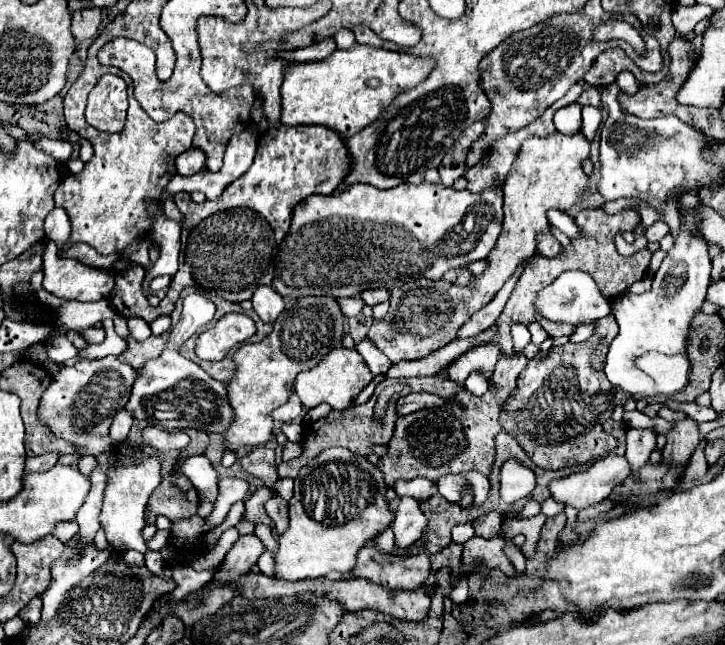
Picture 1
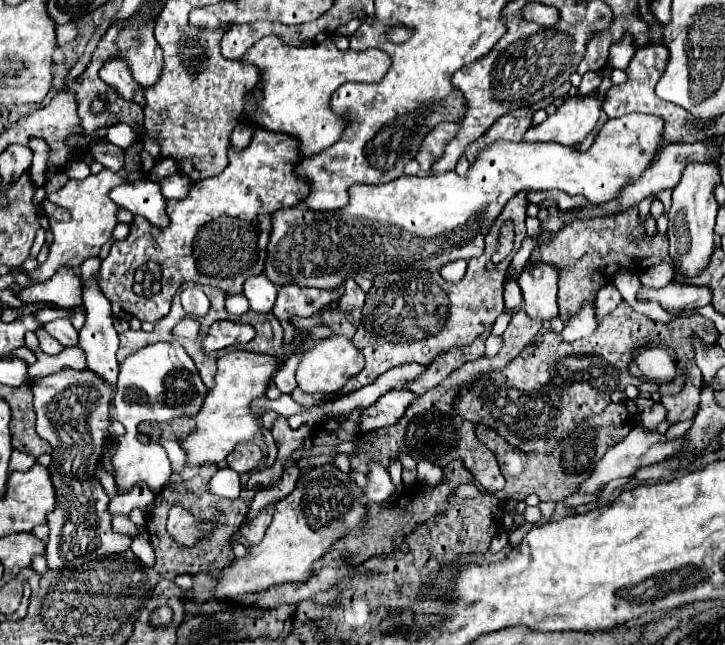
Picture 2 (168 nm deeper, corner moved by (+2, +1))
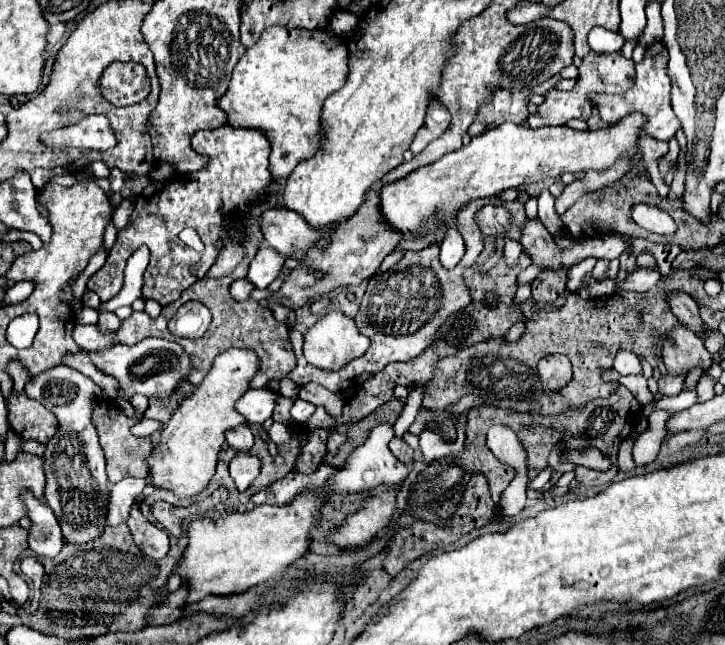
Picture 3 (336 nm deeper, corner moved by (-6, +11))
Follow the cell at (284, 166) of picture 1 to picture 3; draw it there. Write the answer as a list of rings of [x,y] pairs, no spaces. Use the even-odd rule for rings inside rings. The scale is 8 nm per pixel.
[[[221,126],[215,130],[199,130],[193,136],[193,148],[201,156],[207,156],[207,166],[201,172],[175,176],[167,182],[149,182],[149,186],[135,198],[129,224],[119,230],[113,252],[105,266],[93,274],[87,282],[87,290],[95,292],[103,302],[117,296],[123,286],[123,268],[127,258],[141,246],[149,246],[151,262],[145,270],[143,298],[153,298],[161,306],[171,304],[181,296],[189,284],[207,274],[221,250],[221,238],[225,234],[223,216],[235,208],[247,210],[251,202],[265,196],[263,188],[273,182],[269,174],[269,142],[259,130]],[[183,228],[193,228],[205,252],[193,252],[191,246],[179,240]]]

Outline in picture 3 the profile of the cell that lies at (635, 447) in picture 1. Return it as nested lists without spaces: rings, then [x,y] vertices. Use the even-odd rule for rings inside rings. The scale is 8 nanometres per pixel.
[[[665,374],[659,378],[659,390],[663,392],[663,396],[677,396],[683,390],[683,380],[685,376],[673,376],[673,374]]]

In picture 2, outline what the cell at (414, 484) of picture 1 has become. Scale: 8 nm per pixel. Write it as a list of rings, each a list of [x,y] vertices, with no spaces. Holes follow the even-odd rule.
[[[369,464],[369,484],[365,486],[365,494],[371,502],[383,502],[392,494],[392,484],[387,469],[381,464]]]

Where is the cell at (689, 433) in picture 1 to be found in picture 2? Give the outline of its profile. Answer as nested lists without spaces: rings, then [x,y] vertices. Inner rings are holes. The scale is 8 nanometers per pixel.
[[[695,362],[687,364],[687,382],[677,396],[661,396],[661,404],[667,410],[667,420],[671,424],[679,424],[683,420],[693,420],[699,408],[699,394],[703,386],[703,376]]]

